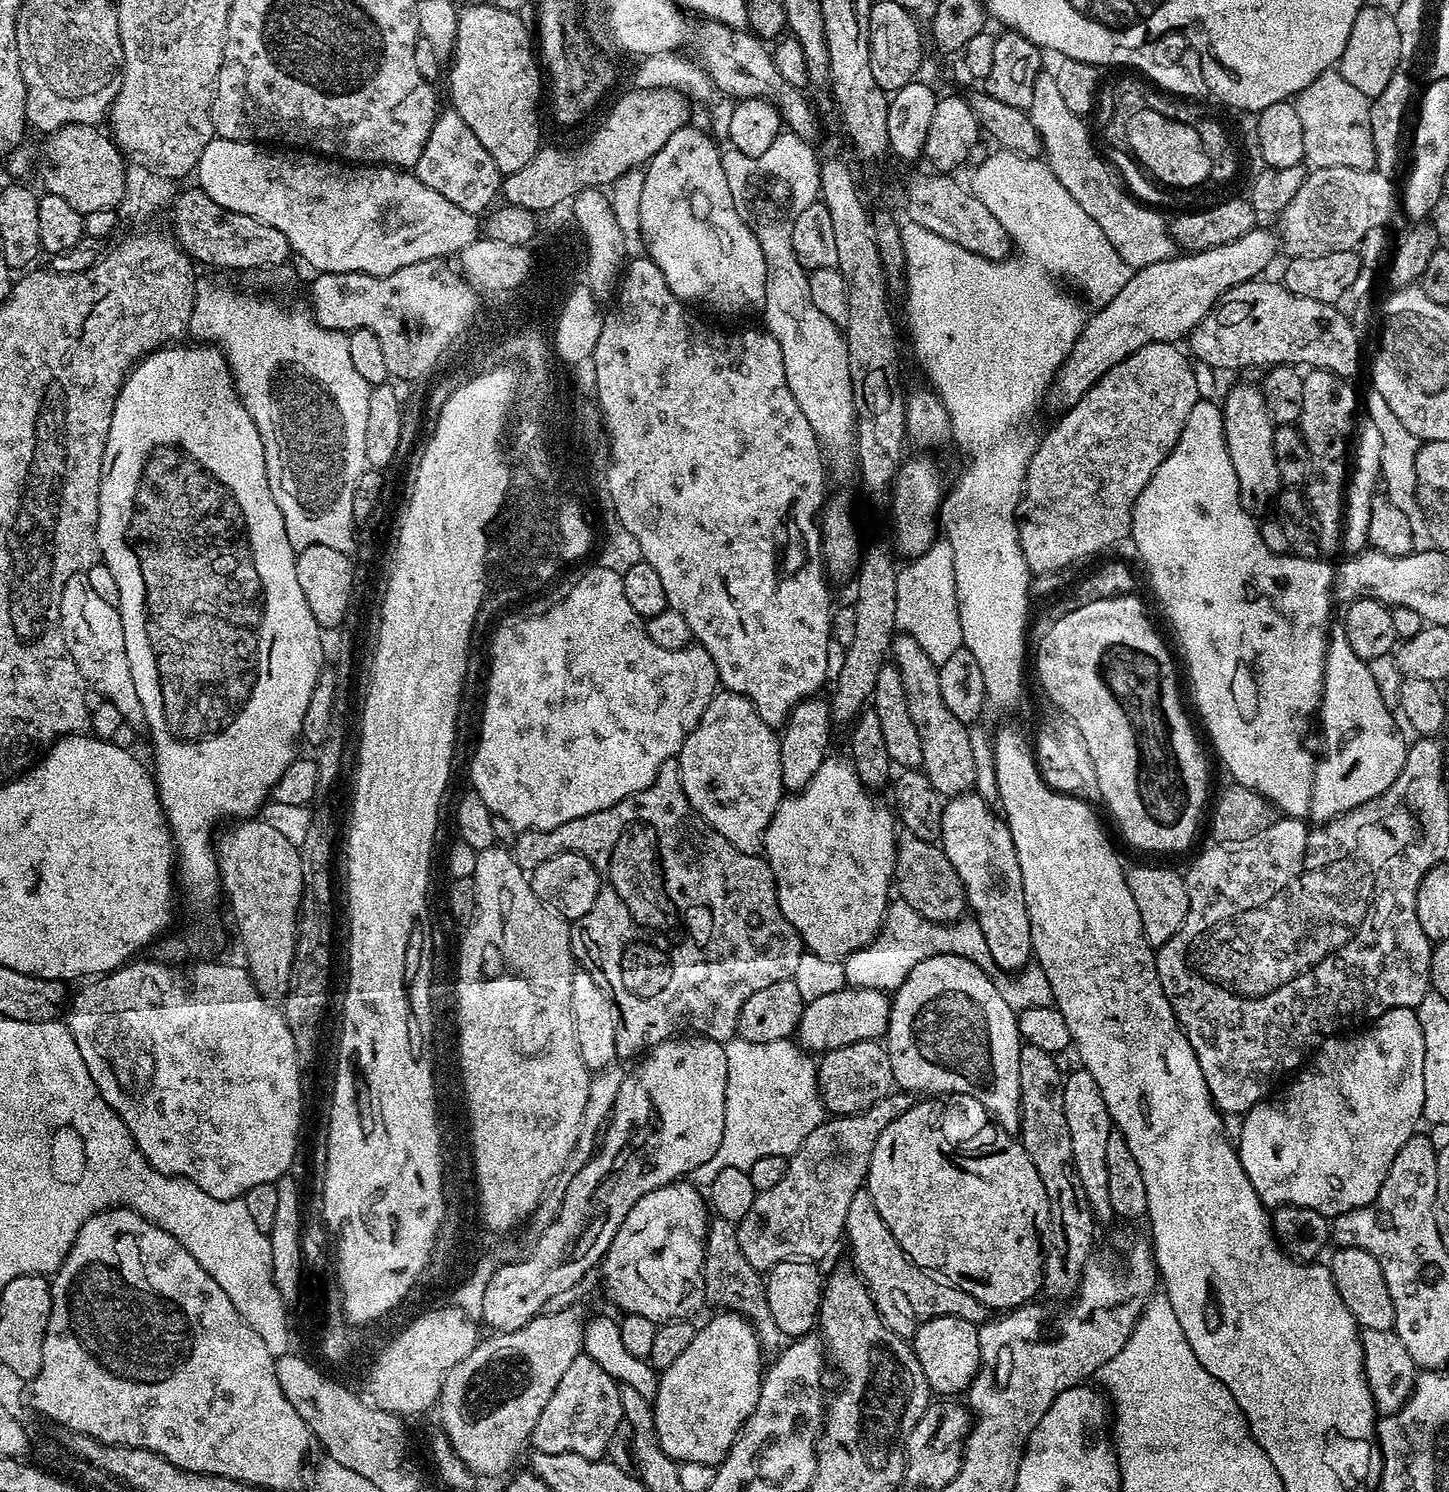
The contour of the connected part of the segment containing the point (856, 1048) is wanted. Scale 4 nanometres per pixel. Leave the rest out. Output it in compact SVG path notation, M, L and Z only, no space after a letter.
M859 1040L850 1046L829 1048L819 1057L816 1070L819 1096L833 1117L854 1116L874 1106L893 1091L890 1054L883 1043Z

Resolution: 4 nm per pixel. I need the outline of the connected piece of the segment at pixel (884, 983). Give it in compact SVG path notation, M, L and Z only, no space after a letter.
M896 898L889 903L888 913L880 933L865 948L851 952L844 957L842 967L849 985L854 988L869 988L879 992L895 993L902 986L906 974L931 956L965 956L972 960L983 972L989 974L997 971L994 958L983 937L982 930L972 918L961 918L953 924L935 924L918 914L905 900Z

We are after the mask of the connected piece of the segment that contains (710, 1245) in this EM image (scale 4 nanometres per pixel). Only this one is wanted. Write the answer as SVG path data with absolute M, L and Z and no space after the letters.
M713 1219L704 1238L704 1298L709 1305L713 1304L713 1309L735 1312L747 1320L765 1353L781 1351L782 1337L770 1314L770 1302L766 1302L765 1277L746 1262L746 1254L742 1254L738 1246L736 1225L729 1220Z

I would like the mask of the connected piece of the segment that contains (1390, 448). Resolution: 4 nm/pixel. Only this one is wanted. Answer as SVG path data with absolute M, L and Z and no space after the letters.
M1369 389L1368 394L1364 396L1364 409L1374 426L1378 429L1378 434L1381 435L1382 441L1382 462L1380 463L1381 481L1383 482L1384 492L1394 506L1401 510L1402 514L1409 519L1410 532L1413 535L1412 549L1415 552L1430 552L1433 551L1433 539L1430 535L1430 530L1427 529L1426 518L1423 517L1422 508L1417 500L1417 450L1420 449L1421 441L1416 436L1410 434L1410 430L1406 429L1401 421L1395 416L1394 410L1386 403L1386 398L1376 391L1376 389Z

